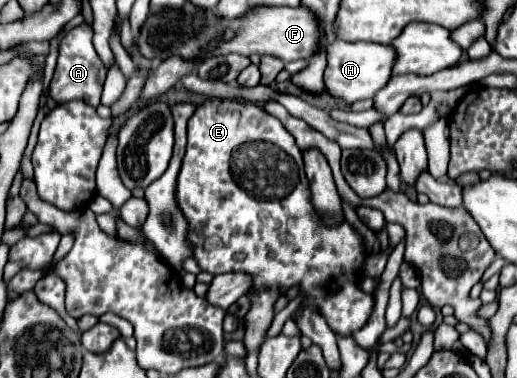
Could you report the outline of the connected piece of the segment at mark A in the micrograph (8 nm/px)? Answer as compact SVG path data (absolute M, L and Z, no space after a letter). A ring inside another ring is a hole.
M78 25L78 27L70 29L64 35L64 39L60 41L58 65L56 65L54 77L50 81L50 97L56 103L66 103L66 101L72 101L72 99L80 99L80 101L86 101L92 107L98 107L104 79L106 79L106 67L100 61L100 57L94 53L92 27L90 25Z

